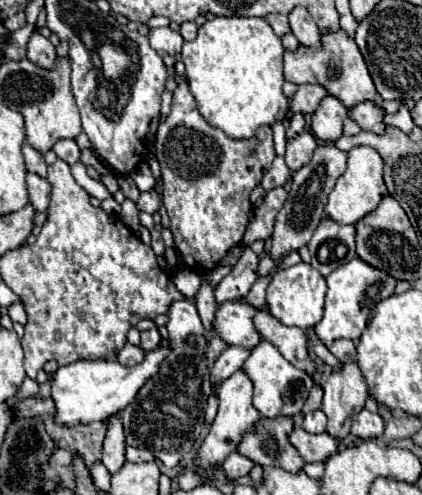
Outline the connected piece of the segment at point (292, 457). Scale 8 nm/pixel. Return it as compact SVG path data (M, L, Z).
M281 416L281 420L261 418L257 422L257 432L253 432L253 436L245 436L237 452L261 466L279 466L287 472L299 472L305 462L287 440L291 428L293 420L287 416Z

